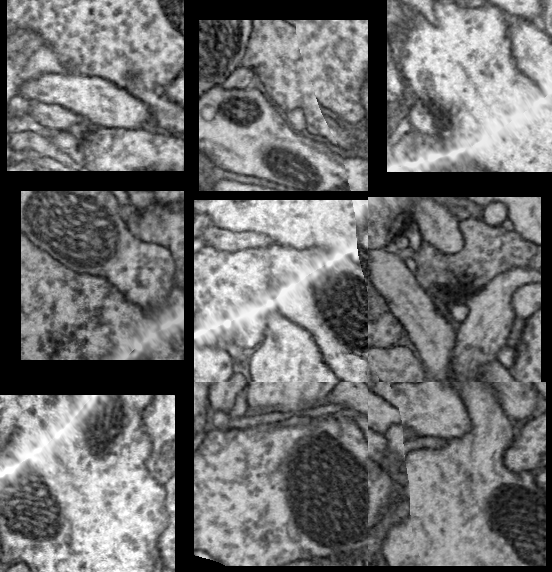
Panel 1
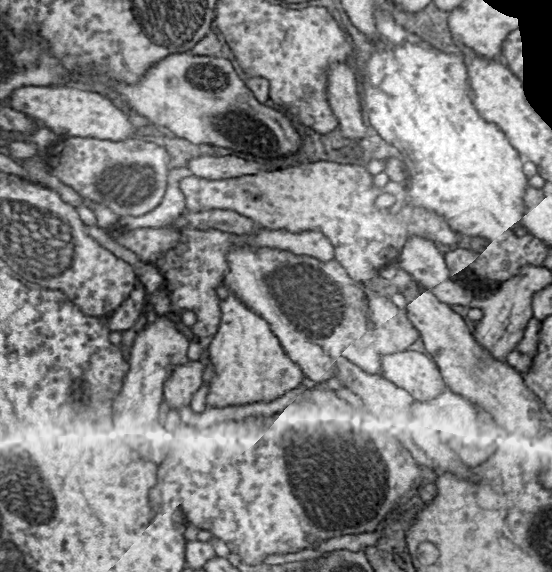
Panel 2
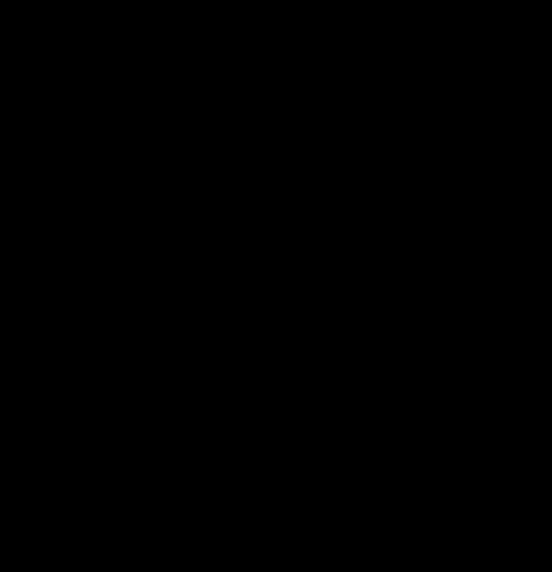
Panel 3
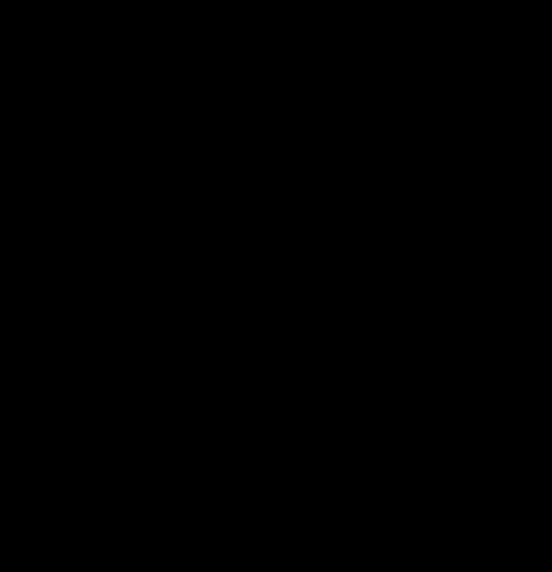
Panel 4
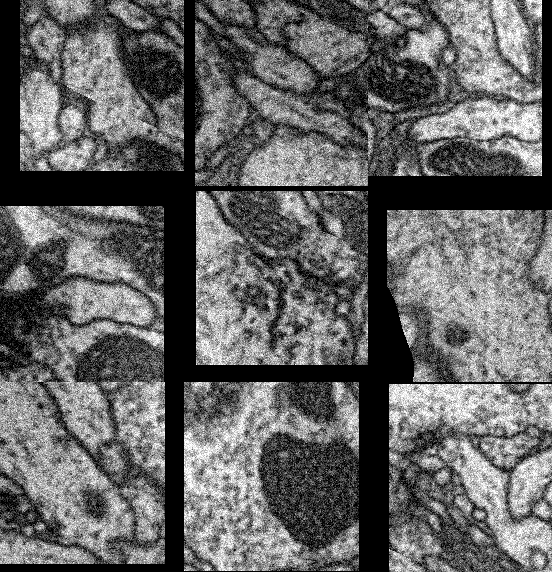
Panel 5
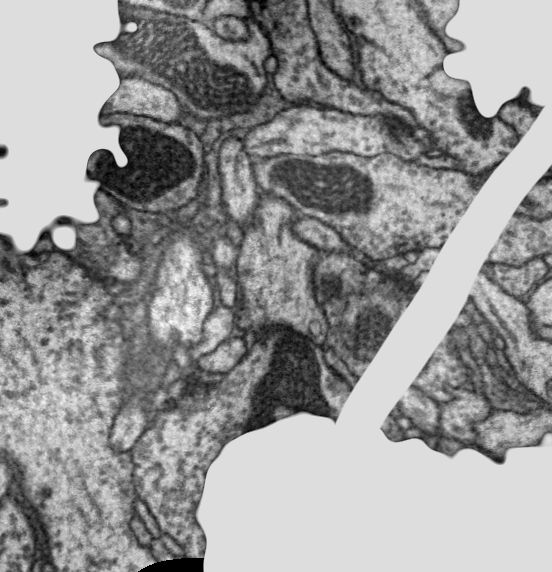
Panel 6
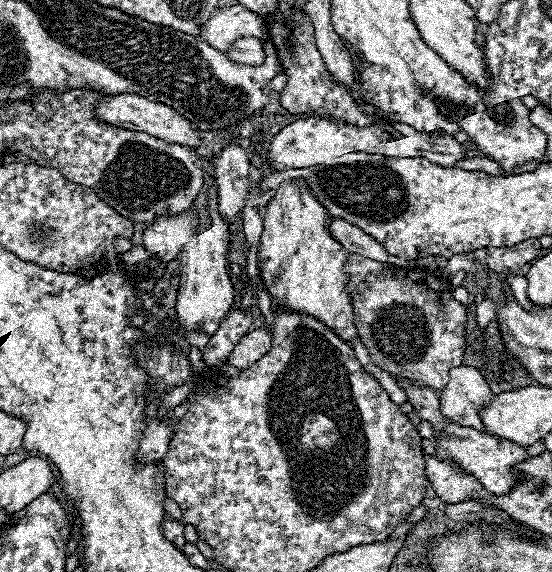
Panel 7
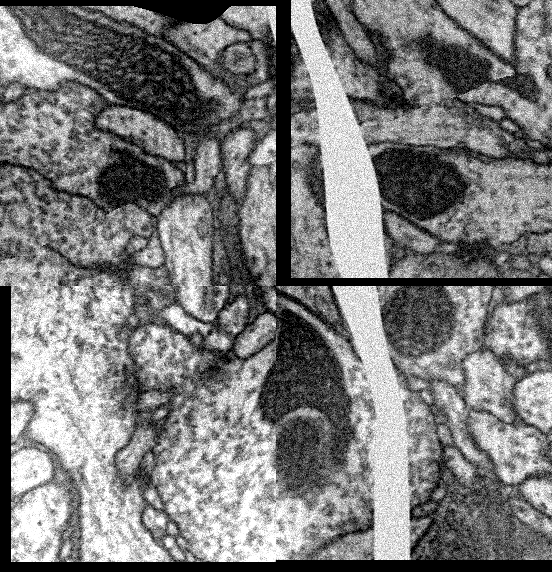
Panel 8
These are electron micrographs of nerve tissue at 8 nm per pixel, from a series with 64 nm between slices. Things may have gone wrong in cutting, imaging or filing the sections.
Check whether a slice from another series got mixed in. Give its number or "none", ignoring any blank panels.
none

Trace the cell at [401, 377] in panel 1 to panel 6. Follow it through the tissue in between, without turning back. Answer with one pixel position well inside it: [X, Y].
[458, 416]

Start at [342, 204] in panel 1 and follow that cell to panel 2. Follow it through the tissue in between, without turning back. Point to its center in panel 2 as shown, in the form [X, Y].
[338, 199]

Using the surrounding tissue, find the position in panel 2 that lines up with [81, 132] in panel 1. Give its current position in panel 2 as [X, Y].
[52, 141]

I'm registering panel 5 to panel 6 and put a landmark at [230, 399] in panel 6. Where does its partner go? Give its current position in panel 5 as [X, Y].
[244, 409]

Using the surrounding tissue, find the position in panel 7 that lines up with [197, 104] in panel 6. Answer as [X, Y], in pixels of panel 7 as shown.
[200, 121]

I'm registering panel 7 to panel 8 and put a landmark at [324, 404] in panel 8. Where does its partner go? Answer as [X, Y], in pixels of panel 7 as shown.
[336, 414]

